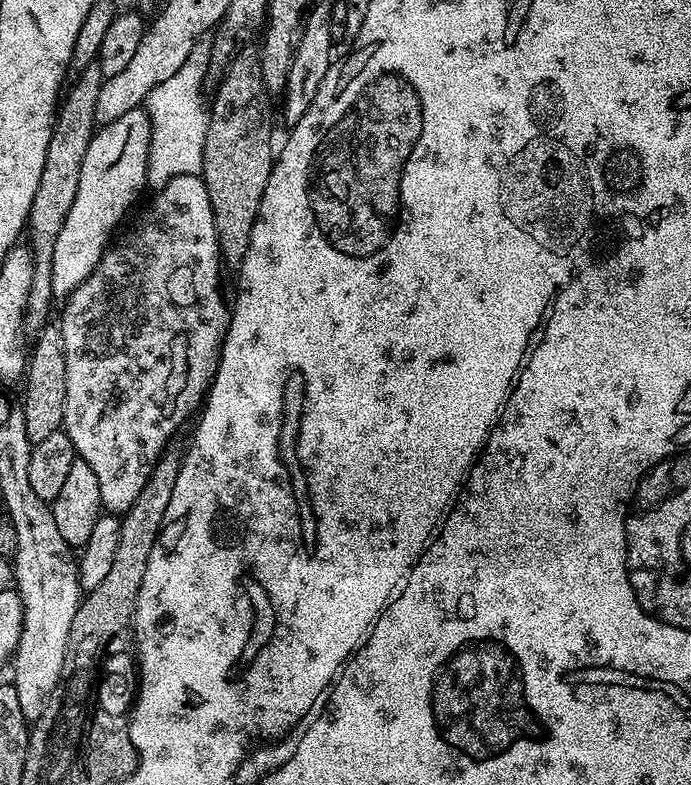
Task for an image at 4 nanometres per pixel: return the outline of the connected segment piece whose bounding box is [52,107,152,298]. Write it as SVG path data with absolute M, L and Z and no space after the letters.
M143 107L122 114L114 122L103 125L92 137L90 147L86 149L86 158L82 158L82 175L78 177L78 194L74 194L74 202L70 206L70 214L66 214L66 222L62 222L62 230L58 230L58 238L54 242L54 258L52 259L52 295L56 298L67 298L79 284L98 266L109 247L108 235L120 224L120 219L128 212L128 207L135 202L148 179L148 155L152 141L152 120Z

